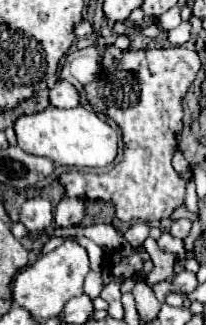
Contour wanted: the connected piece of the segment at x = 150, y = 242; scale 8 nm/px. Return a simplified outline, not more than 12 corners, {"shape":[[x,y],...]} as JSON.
{"shape":[[153,238],[143,246],[153,260],[147,284],[171,280],[175,256],[161,250]]}

